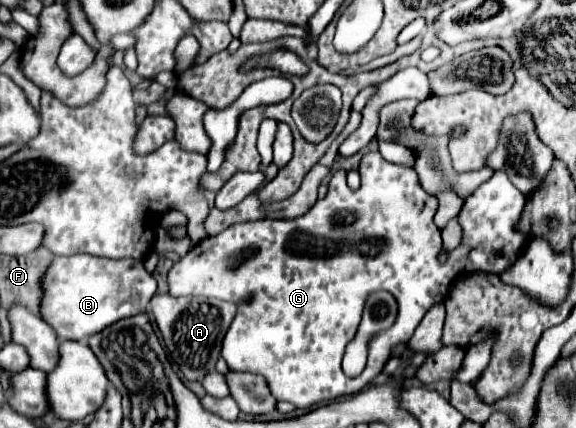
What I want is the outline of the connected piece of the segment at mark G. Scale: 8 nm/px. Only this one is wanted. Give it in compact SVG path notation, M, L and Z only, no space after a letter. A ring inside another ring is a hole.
M369 152L369 154L363 156L363 160L360 162L359 173L361 176L361 188L353 192L353 190L345 184L343 170L333 172L333 178L331 178L331 182L329 182L329 192L327 192L327 196L325 196L323 200L319 200L319 202L309 210L309 214L311 214L311 230L309 230L309 220L307 220L307 230L303 230L303 218L299 218L299 220L289 220L291 232L289 232L289 228L285 228L285 224L273 224L273 220L257 220L257 222L235 224L235 226L231 226L233 230L227 228L225 232L221 232L221 234L217 234L217 236L213 236L213 238L203 240L203 242L199 244L199 248L193 246L193 250L191 250L187 256L183 256L181 262L177 262L177 264L171 268L171 272L169 272L169 294L171 294L171 296L199 296L199 294L201 294L201 296L219 298L219 300L229 300L229 302L237 302L237 304L239 304L237 316L235 316L235 320L233 320L229 332L227 332L227 336L225 336L225 340L223 340L223 352L221 352L221 354L223 354L225 362L229 364L231 370L237 370L237 372L251 372L251 374L261 374L261 376L265 376L265 380L267 380L267 384L269 384L273 396L275 396L277 400L287 400L287 402L295 404L297 408L309 408L309 406L319 404L319 402L325 402L325 400L335 400L335 398L339 398L339 396L347 396L347 394L357 394L357 392L361 392L361 390L363 390L363 388L383 370L385 362L389 360L391 348L393 348L395 344L399 344L399 342L409 342L411 336L413 336L413 332L415 332L415 328L417 328L417 324L419 324L421 318L425 316L425 312L427 312L437 300L439 300L439 302L445 300L445 296L447 296L447 292L449 292L449 284L451 284L457 276L461 276L463 270L465 270L465 274L473 274L473 272L479 272L479 270L481 270L481 272L499 274L499 272L503 272L505 268L509 268L511 264L515 264L515 260L523 254L525 244L527 244L527 238L517 230L517 222L519 222L521 212L523 212L523 206L525 206L525 196L509 182L509 178L505 176L505 172L501 172L501 170L497 170L497 172L493 174L491 180L487 180L485 184L481 184L481 188L477 188L477 192L473 192L473 194L465 200L465 204L463 204L463 208L461 208L461 212L459 212L459 220L461 220L461 226L463 226L463 232L465 232L463 244L461 244L457 250L449 250L449 258L447 258L443 264L441 264L441 260L439 260L439 254L443 252L441 232L439 232L439 228L433 224L433 196L429 196L429 194L421 188L415 170L413 170L413 168L399 166L399 164L387 162L387 160L381 158L379 152ZM377 290L387 290L387 292L391 292L391 294L395 296L395 300L397 300L397 304L399 304L397 322L393 324L393 328L383 330L381 334L377 334L377 336L371 340L371 344L369 344L369 360L367 360L365 370L363 370L357 378L347 378L347 376L343 374L343 370L341 370L341 358L343 358L345 346L349 344L349 340L351 340L351 338L355 336L355 332L357 332L357 326L359 326L359 322L361 322L361 314L363 314L363 306L365 306L365 302L367 302L367 296L369 296L371 292L377 292ZM247 296L253 296L253 300L251 300L249 304L243 302Z

